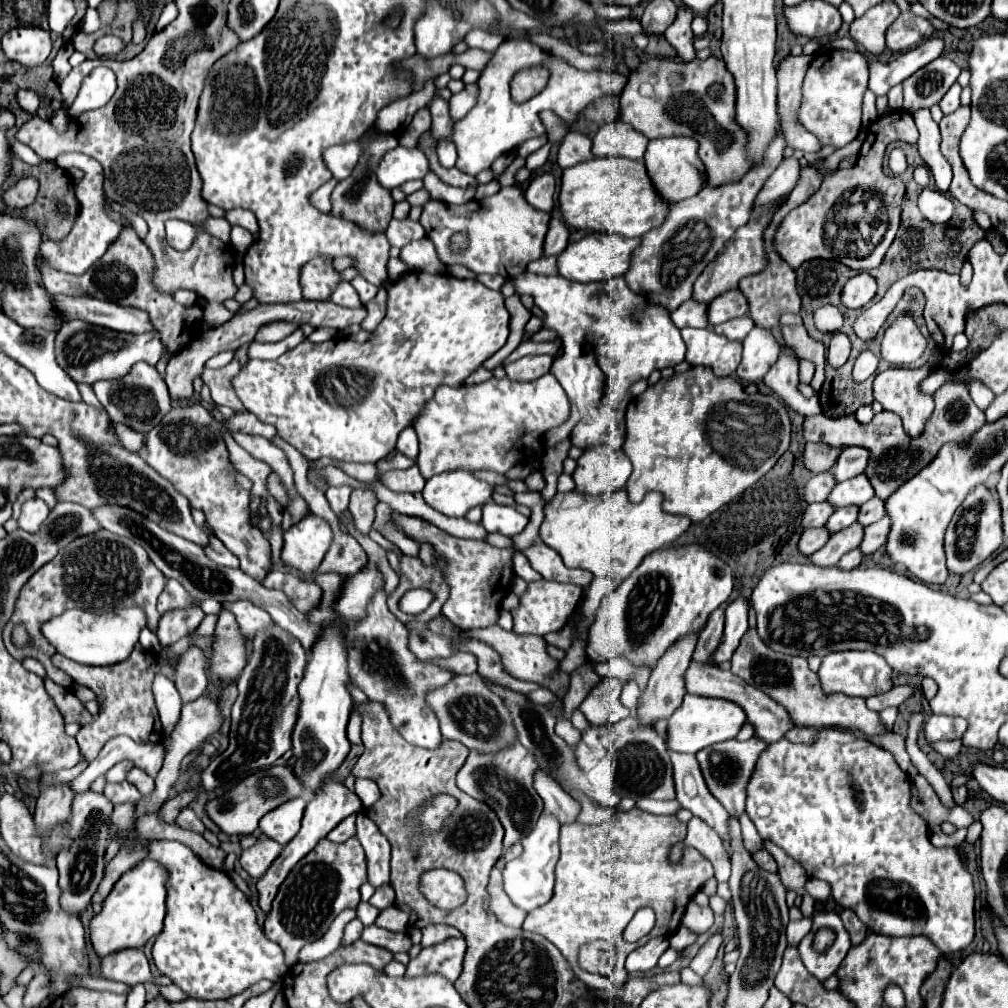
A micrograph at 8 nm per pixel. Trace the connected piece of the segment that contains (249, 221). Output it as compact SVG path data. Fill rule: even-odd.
M232 209L226 213L226 219L230 225L240 225L244 229L248 229L250 233L256 234L259 231L256 215L252 211L246 209Z

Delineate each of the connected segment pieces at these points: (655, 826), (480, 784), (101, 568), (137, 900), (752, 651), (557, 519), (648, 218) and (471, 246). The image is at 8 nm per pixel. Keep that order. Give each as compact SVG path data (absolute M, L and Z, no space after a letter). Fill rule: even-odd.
M638 807L630 811L614 811L612 821L602 823L600 827L584 823L564 825L560 829L560 859L554 871L554 897L546 905L530 911L526 917L522 909L508 901L508 895L502 889L502 871L494 869L488 889L490 909L504 925L524 927L526 931L538 933L552 941L580 981L584 981L584 971L576 961L580 945L592 939L606 939L606 943L612 947L612 963L616 965L612 981L616 987L624 987L628 981L628 971L624 969L628 953L654 937L672 935L682 921L690 897L704 885L706 879L714 875L712 863L692 847L684 849L678 865L670 863L670 851L676 843L684 841L684 833L686 823L678 821L676 817L658 817ZM640 907L654 909L656 925L644 939L626 943L622 939L622 931Z
M514 743L514 747L504 749L496 755L478 755L470 753L464 767L458 773L458 785L464 793L492 805L492 809L498 813L502 827L506 829L504 835L504 849L510 849L516 841L520 841L524 835L528 835L544 807L544 801L534 789L534 773L540 769L532 753L528 753L520 743Z
M98 529L96 533L78 537L76 541L60 549L60 553L48 565L44 565L44 569L36 571L34 577L22 587L20 599L16 603L16 613L4 627L4 645L8 653L16 659L24 659L32 655L44 665L46 675L54 683L62 687L70 687L74 683L72 677L68 677L68 673L60 671L58 667L54 667L50 661L50 657L54 655L54 647L48 645L44 637L40 637L42 623L74 607L106 613L112 609L144 605L144 611L148 613L146 627L152 633L156 633L156 625L160 621L156 599L162 593L164 585L166 585L166 577L156 569L156 565L152 565L148 553L140 545L136 545L136 541L126 537L116 537L116 533L108 533L106 529ZM16 625L24 625L30 635L30 643L24 647L18 647L12 643L12 629Z
M152 859L140 861L118 879L112 893L104 899L102 911L90 921L90 941L98 957L106 957L122 949L142 949L150 937L160 933L166 915L166 879L166 869Z
M748 629L742 637L740 647L736 649L732 657L732 673L742 677L746 683L754 685L756 689L764 691L768 697L784 705L794 719L796 725L844 725L844 727L858 727L868 735L880 735L886 733L884 727L878 721L878 713L870 711L866 707L866 701L860 697L846 697L842 693L836 695L824 695L818 675L808 669L806 659L802 657L788 657L784 653L776 653L760 641L756 629Z
M624 489L598 497L570 491L556 493L544 505L540 539L560 553L566 567L580 567L594 577L608 577L614 585L620 585L646 555L672 545L688 525L688 517L662 511L660 493L646 493L642 503L634 505Z
M596 157L564 169L558 203L560 203L562 221L566 221L568 227L584 229L584 231L606 231L622 237L642 237L646 231L658 227L668 211L668 203L654 191L644 163L624 157L600 157L600 159Z
M502 187L496 195L486 197L482 201L468 201L464 205L448 205L438 201L428 201L424 205L420 223L426 229L426 235L436 245L438 257L444 265L464 265L472 269L476 275L490 273L502 275L504 279L514 279L516 275L526 271L526 265L542 255L542 243L548 231L548 213L540 213L532 209L528 201L524 201L524 193L518 187ZM454 233L468 235L468 247L464 251L450 249L450 237Z

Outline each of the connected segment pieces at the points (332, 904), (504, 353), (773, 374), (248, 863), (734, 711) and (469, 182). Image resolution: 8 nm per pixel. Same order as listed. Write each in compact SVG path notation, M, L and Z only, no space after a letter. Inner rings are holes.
M324 837L304 859L300 859L280 885L272 911L264 923L264 935L282 947L286 965L292 967L298 963L300 949L320 939L340 911L360 903L362 883L366 883L366 855L356 837L344 843L332 843Z
M518 295L506 297L504 303L506 303L506 309L508 309L510 319L512 319L512 333L510 333L506 345L504 345L496 355L492 355L492 357L484 363L484 367L486 367L488 371L494 371L498 365L502 365L502 361L518 347L518 343L522 341L524 327L526 327L528 319L530 319L530 311L520 303L520 297L518 297Z
M788 349L784 355L780 355L776 365L764 375L762 383L774 395L778 395L786 403L786 407L790 407L790 409L805 416L822 413L818 396L817 400L809 400L800 395L800 391L796 389L796 385L798 385L798 361L794 359L792 349Z
M258 839L250 849L242 851L240 865L244 871L248 871L248 875L252 875L254 879L260 879L280 853L282 853L280 843L272 839Z
M686 695L682 705L676 709L676 713L672 713L672 717L666 723L666 745L670 751L696 755L704 747L734 739L740 727L744 725L744 721L746 721L746 713L732 701Z
M428 149L428 151L426 151L426 157L428 157L428 161L430 161L430 169L432 169L444 183L448 183L448 185L452 185L452 187L476 187L476 185L478 185L476 177L472 177L472 175L466 175L466 173L462 173L462 171L448 171L448 169L440 167L434 149Z

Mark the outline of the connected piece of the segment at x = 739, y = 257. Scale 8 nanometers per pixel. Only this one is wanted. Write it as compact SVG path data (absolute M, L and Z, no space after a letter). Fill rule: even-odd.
M772 211L758 219L758 221L750 221L748 225L740 227L732 239L728 239L728 245L720 251L720 257L716 257L716 261L710 261L708 263L708 269L704 269L704 273L700 273L700 277L696 279L694 283L694 293L692 293L692 299L694 301L702 301L702 303L708 303L712 301L714 297L722 295L724 291L728 289L734 289L738 285L738 281L746 275L754 275L754 273L760 273L764 267L766 267L766 257L764 257L764 247L762 247L762 233L768 225L772 217Z

